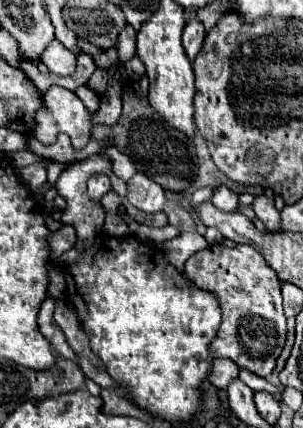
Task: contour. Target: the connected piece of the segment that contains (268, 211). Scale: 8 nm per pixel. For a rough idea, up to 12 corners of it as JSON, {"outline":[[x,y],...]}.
{"outline":[[258,195],[252,203],[256,217],[278,231],[280,213],[274,199]]}

